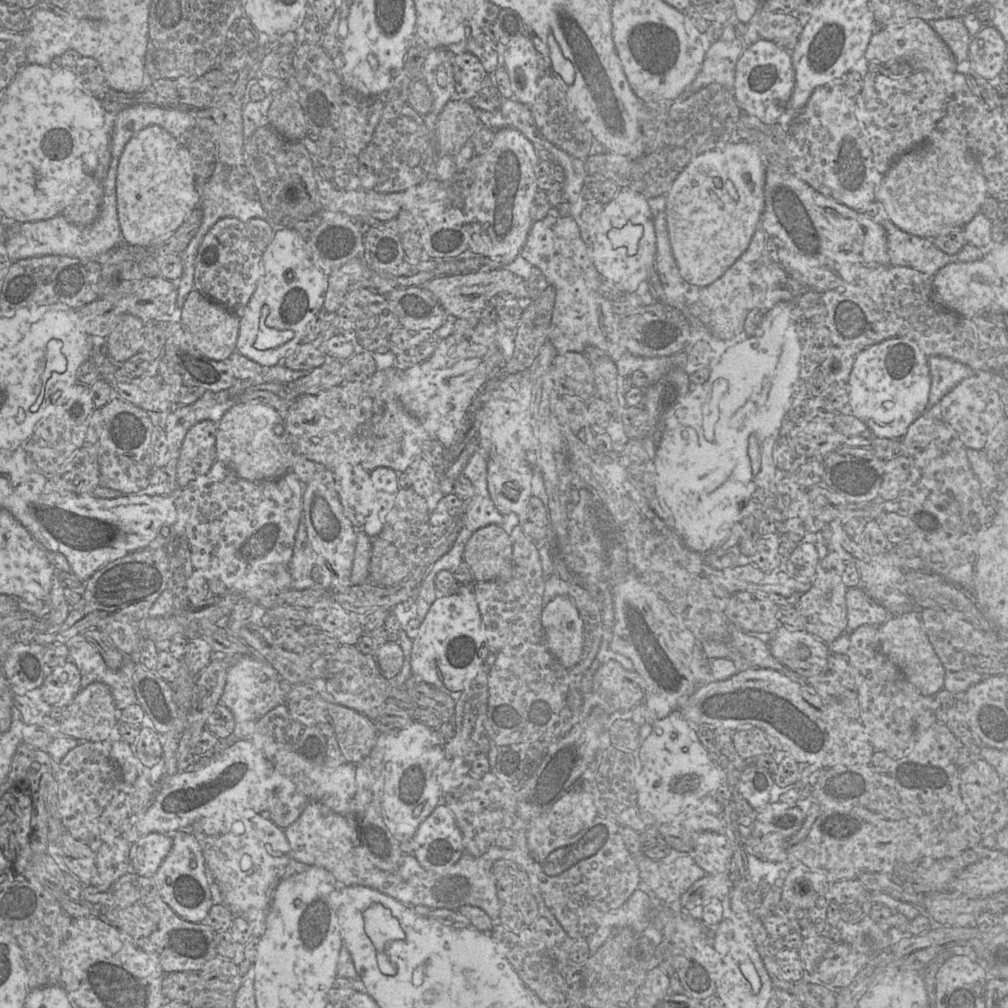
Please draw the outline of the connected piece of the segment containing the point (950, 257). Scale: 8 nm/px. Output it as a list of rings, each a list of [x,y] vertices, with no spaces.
[[[889,219],[878,222],[884,228],[887,238],[887,249],[891,265],[899,265],[914,268],[932,278],[939,269],[952,262],[973,262],[984,256],[985,249],[966,243],[957,253],[947,254],[936,247],[931,239],[909,234]]]

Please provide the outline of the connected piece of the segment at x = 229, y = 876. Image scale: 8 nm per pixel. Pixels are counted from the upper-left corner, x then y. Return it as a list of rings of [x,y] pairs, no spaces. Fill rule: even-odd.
[[[234,802],[225,811],[213,817],[203,817],[195,821],[190,827],[190,832],[199,843],[207,868],[219,885],[222,904],[230,910],[233,917],[245,919],[253,936],[261,938],[265,932],[267,913],[278,884],[310,866],[292,857],[283,829],[271,821],[268,811],[255,813]],[[236,821],[243,822],[242,834],[236,835],[231,831]]]

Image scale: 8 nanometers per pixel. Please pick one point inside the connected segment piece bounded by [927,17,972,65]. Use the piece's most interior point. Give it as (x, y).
(952, 31)

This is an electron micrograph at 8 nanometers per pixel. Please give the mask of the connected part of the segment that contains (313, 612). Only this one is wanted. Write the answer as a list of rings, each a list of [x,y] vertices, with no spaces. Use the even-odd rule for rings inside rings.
[[[321,601],[306,610],[306,624],[334,637],[341,646],[356,645],[365,633],[363,617],[344,610],[334,601]]]

